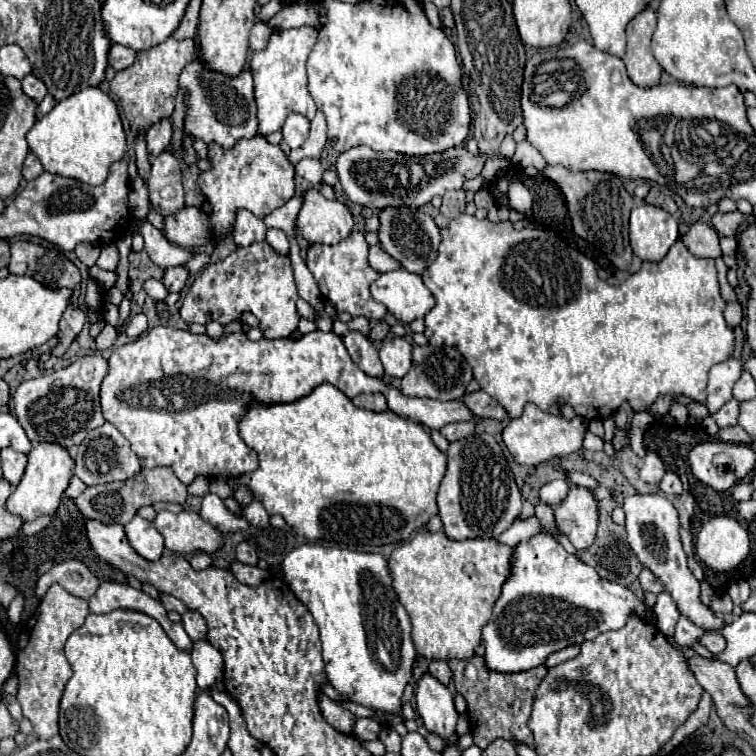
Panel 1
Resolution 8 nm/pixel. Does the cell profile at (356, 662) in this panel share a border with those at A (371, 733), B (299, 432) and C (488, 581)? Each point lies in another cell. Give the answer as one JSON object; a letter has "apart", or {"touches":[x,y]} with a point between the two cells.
{"A":{"touches":[377,721]},"B":{"touches":[330,544]},"C":{"touches":[402,606]}}

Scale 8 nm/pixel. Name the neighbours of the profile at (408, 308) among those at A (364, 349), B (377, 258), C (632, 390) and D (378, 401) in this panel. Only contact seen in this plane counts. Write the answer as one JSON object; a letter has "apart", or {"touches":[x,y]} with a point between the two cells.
{"A":"apart","B":{"touches":[391,270]},"C":{"touches":[432,294]},"D":"apart"}

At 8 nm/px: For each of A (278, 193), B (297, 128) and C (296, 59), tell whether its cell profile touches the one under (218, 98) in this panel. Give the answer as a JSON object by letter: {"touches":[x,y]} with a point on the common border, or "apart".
{"A":{"touches":[234,145]},"B":"apart","C":{"touches":[254,99]}}

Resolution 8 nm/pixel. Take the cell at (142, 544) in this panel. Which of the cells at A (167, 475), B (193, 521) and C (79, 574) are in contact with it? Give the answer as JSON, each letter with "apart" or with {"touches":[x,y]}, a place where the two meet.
{"A":{"touches":[129,520]},"B":{"touches":[160,534]},"C":"apart"}

